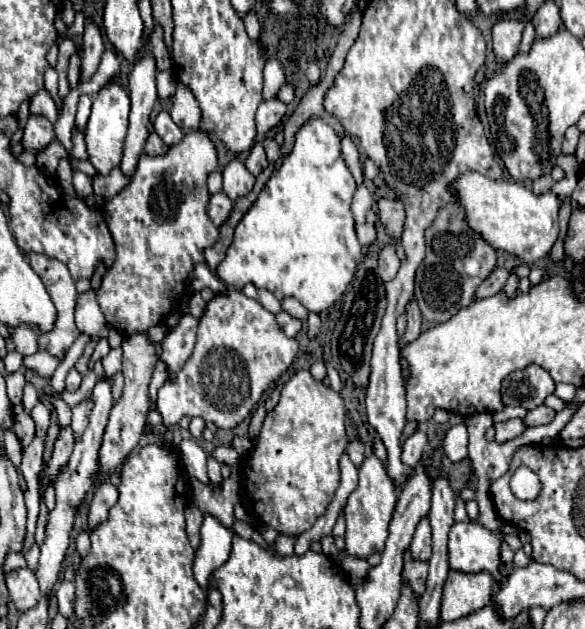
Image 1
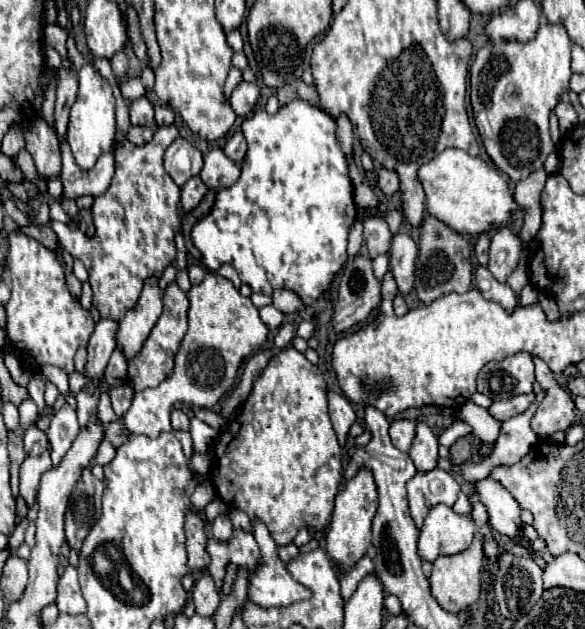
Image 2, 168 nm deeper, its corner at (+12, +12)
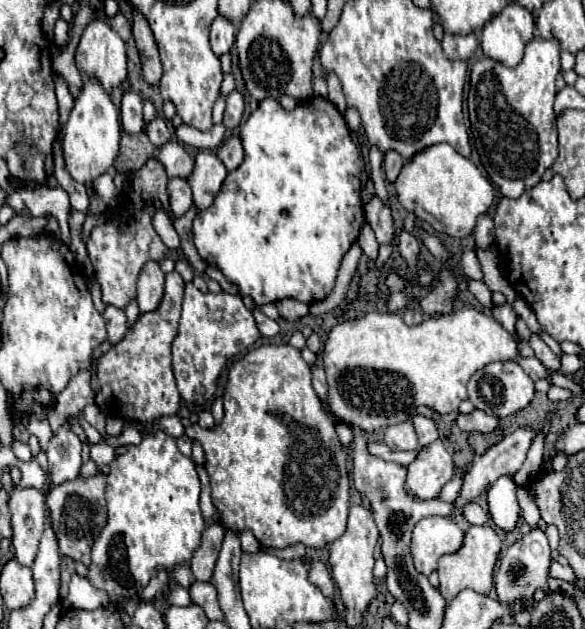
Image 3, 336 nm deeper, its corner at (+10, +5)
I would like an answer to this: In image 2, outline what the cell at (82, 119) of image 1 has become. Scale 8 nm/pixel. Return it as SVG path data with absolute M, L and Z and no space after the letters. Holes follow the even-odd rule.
M66 136L62 138L62 184L64 184L64 196L68 198L78 198L84 194L90 196L100 196L108 190L108 184L112 182L114 176L114 156L116 156L116 142L112 144L110 152L104 152L96 166L92 170L80 172L78 164L74 162L74 156L68 148Z

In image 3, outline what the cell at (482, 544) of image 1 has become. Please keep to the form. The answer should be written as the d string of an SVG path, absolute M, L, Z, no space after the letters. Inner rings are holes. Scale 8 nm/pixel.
M434 515L418 521L412 529L410 541L410 553L416 571L428 577L436 569L442 555L454 553L458 547L462 547L462 539L462 527L448 517Z

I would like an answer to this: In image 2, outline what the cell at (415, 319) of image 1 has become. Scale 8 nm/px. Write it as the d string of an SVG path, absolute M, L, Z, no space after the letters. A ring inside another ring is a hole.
M394 234L390 246L390 270L398 284L402 296L412 292L414 282L414 260L416 260L416 244L408 234Z

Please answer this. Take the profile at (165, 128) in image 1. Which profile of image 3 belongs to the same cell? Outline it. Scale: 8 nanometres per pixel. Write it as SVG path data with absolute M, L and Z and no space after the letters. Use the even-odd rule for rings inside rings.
M126 91L122 95L122 107L120 107L120 123L126 133L140 133L144 129L142 119L142 97L136 91Z

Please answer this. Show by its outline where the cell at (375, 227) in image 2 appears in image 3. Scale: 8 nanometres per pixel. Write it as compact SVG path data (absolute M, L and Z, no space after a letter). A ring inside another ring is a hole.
M372 195L370 201L364 203L364 211L366 211L366 223L374 229L378 243L390 243L394 237L390 207L378 195Z

